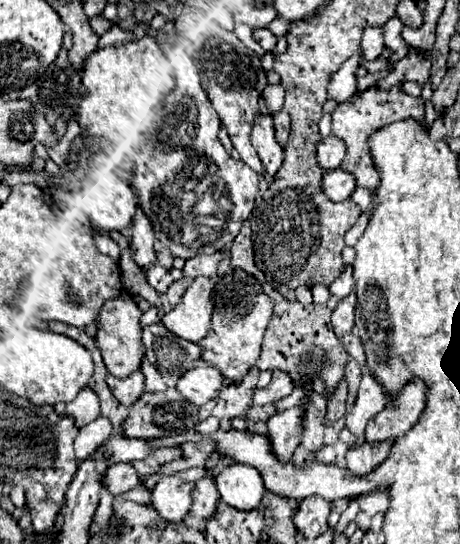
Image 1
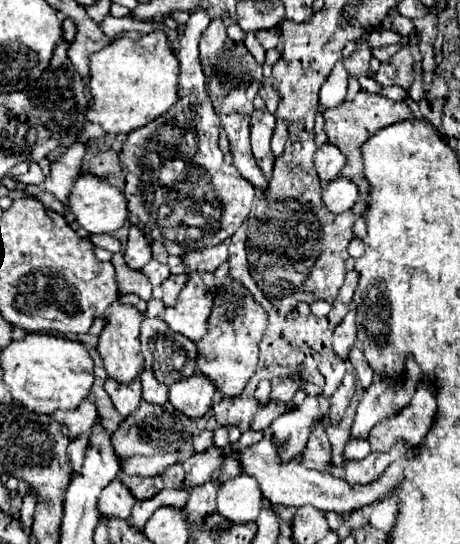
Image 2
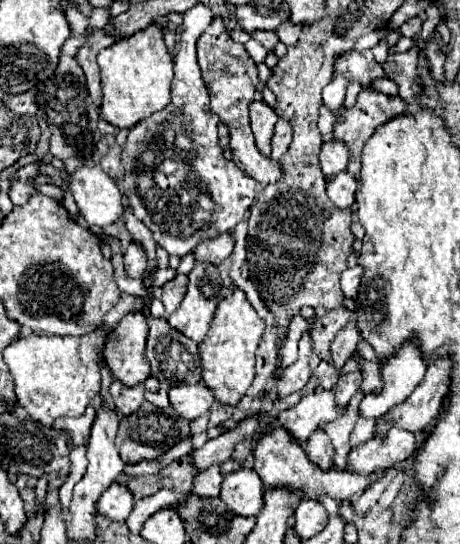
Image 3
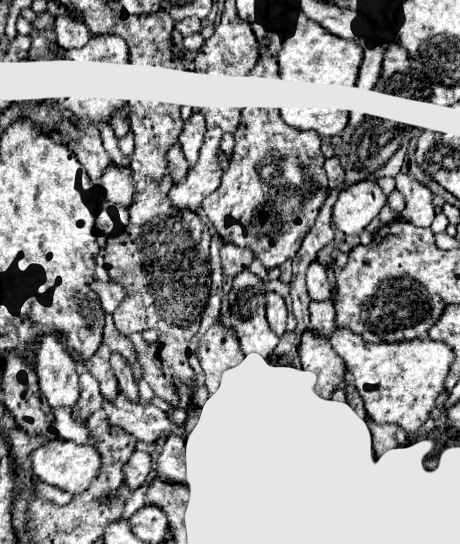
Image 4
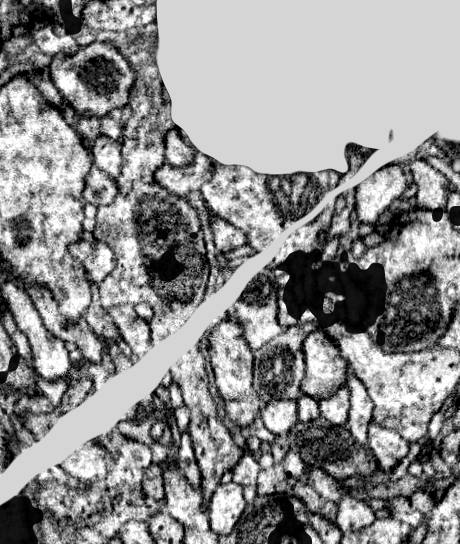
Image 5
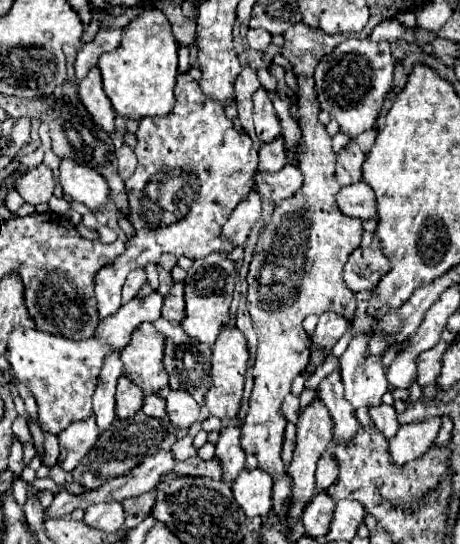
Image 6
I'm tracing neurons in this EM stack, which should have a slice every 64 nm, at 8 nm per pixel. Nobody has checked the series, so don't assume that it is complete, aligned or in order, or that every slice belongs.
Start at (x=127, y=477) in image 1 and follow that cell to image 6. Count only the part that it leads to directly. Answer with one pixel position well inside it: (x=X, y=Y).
(x=109, y=517)

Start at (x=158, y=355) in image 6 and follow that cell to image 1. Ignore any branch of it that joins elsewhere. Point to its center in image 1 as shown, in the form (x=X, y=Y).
(x=119, y=340)

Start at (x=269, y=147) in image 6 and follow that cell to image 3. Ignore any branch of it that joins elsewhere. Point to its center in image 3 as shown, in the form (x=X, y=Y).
(x=283, y=133)

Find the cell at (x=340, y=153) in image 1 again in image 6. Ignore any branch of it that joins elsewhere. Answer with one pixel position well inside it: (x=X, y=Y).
(x=349, y=164)

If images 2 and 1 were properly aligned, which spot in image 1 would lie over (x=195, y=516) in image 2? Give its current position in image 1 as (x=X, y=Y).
(x=199, y=494)

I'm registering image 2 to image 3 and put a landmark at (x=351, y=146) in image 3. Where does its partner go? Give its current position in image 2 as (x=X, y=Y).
(x=351, y=151)

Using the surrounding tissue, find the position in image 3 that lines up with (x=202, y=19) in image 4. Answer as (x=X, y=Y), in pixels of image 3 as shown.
(x=247, y=31)

